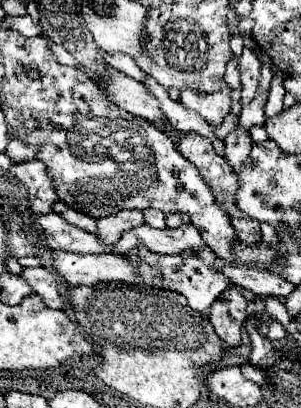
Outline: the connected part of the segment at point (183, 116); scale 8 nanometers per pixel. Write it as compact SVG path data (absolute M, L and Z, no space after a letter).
M147 77L145 87L159 99L161 109L165 111L167 119L171 121L175 131L181 133L197 133L197 135L205 136L211 141L213 149L221 157L225 156L225 142L213 135L213 127L209 127L205 123L205 119L199 119L199 115L195 115L193 111L187 111L179 101L173 101L167 91L163 87L159 87L159 83L155 83L155 79Z

